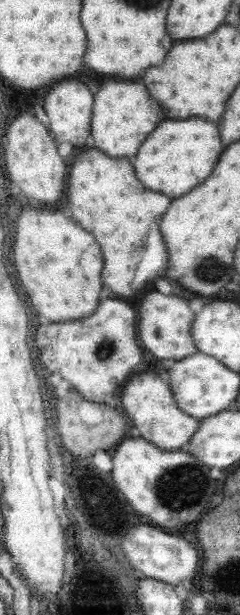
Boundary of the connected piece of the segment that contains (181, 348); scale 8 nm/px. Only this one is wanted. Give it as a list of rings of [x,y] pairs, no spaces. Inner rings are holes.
[[[150,292],[146,298],[140,300],[138,306],[140,325],[138,334],[141,335],[142,346],[148,354],[154,354],[160,360],[182,360],[184,357],[196,354],[196,341],[192,337],[194,325],[194,312],[190,310],[188,302],[178,296],[164,296],[160,292]]]

